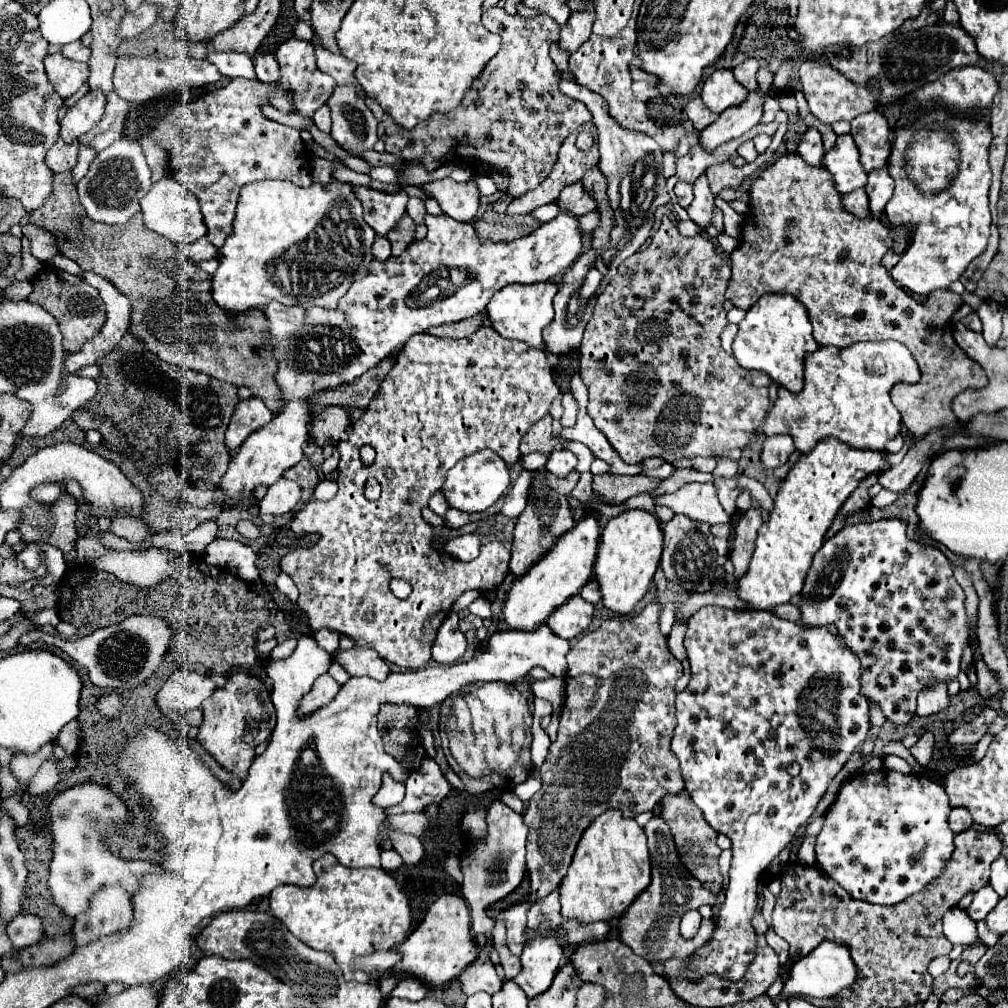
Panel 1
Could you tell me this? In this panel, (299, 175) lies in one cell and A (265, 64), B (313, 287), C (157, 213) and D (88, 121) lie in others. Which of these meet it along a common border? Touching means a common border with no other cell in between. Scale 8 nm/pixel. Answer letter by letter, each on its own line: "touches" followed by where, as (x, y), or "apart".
A: touches (261, 83)
B: touches (251, 183)
C: touches (197, 200)
D: apart

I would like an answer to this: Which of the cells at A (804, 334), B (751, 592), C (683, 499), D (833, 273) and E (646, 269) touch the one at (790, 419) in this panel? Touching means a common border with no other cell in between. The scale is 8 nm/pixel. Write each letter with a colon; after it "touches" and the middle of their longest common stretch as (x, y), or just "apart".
A: touches (803, 374)
B: touches (842, 441)
C: apart
D: touches (896, 384)
E: touches (765, 417)

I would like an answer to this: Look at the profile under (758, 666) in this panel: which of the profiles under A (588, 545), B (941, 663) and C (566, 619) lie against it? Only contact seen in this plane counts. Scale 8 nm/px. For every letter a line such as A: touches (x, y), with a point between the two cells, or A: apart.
A: apart
B: touches (848, 649)
C: apart

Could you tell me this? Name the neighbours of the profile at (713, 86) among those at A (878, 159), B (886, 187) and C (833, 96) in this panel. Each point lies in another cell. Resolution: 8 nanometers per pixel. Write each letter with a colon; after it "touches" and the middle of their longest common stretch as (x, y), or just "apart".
A: apart
B: apart
C: apart

